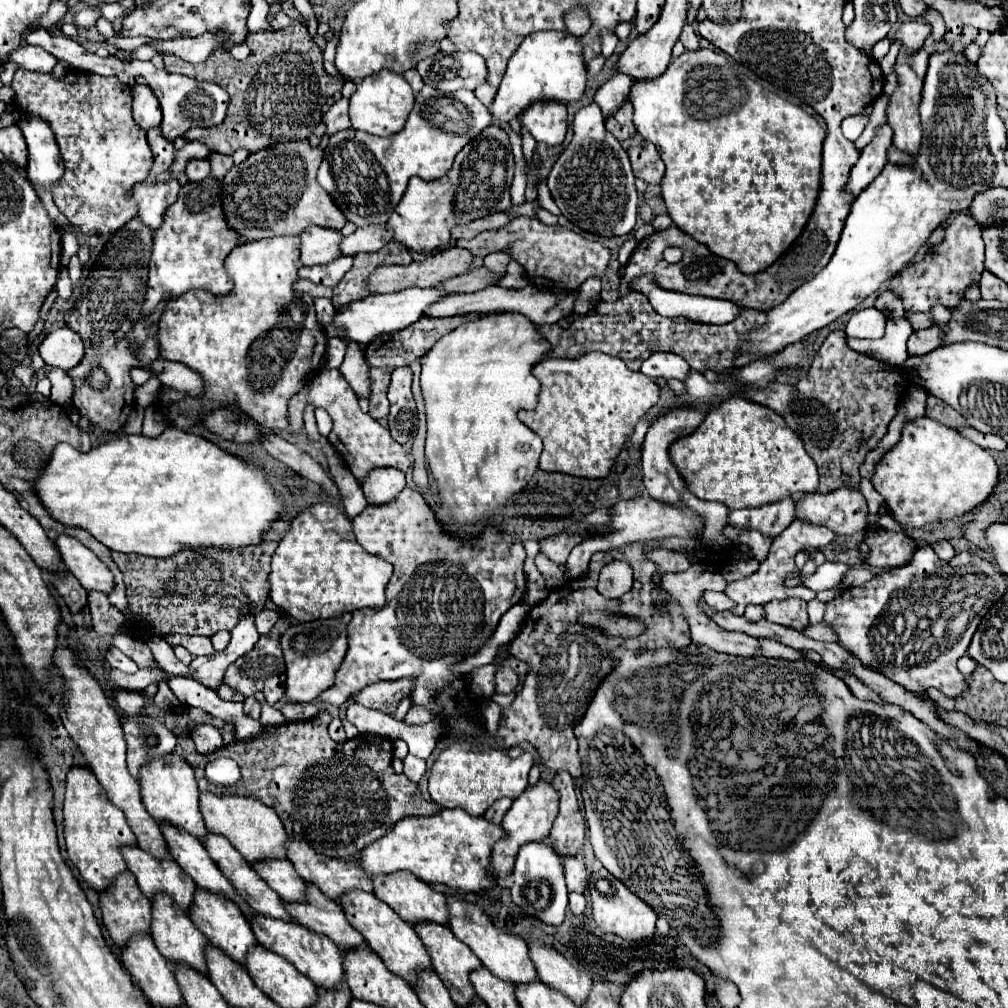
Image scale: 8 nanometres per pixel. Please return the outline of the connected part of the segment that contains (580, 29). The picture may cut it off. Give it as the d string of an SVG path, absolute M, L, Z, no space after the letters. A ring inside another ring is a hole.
M571 9L564 16L564 21L569 33L576 37L584 35L591 25L590 18L585 9Z

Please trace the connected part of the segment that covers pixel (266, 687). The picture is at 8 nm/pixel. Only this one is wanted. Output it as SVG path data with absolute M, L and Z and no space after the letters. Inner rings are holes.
M280 617L276 621L276 625L272 627L272 631L268 635L262 635L248 655L244 655L228 665L228 669L224 673L224 683L244 697L264 693L268 705L274 705L276 701L280 701L284 697L284 657L280 651L280 635L288 627L290 627L290 621L286 617Z

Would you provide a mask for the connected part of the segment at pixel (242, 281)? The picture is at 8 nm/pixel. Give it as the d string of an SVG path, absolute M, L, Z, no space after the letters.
M276 237L244 243L226 257L226 271L234 283L234 289L228 295L214 297L206 291L192 291L188 295L180 295L180 299L168 301L158 323L160 353L164 359L186 363L204 381L204 391L198 397L180 393L172 387L160 387L156 409L170 425L190 431L200 423L200 417L186 415L192 409L198 409L204 415L208 411L234 405L258 421L264 429L282 431L288 427L288 401L302 391L312 373L320 369L320 355L324 357L328 345L326 333L316 321L314 299L292 289L300 267L300 237Z

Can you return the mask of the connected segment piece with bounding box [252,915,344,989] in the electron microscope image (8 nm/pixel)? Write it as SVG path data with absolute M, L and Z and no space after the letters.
M262 915L252 919L252 931L260 945L288 959L316 987L334 989L344 981L344 955L326 935L318 935L300 923L280 923L278 919L264 919Z

